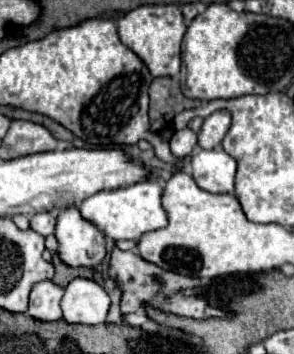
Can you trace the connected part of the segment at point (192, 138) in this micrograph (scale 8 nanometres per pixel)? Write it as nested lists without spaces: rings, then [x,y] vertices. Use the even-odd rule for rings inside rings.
[[[184,127],[170,137],[170,149],[174,157],[186,157],[194,153],[196,145],[198,145],[198,135],[190,127]]]

